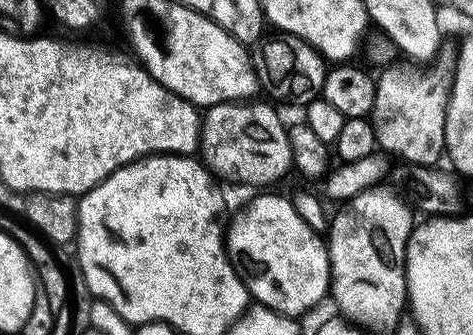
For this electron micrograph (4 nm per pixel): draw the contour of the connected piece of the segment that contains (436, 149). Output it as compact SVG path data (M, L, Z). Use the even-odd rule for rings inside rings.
M436 58L424 71L406 71L403 67L387 65L377 75L377 97L371 110L370 118L375 128L376 144L396 160L404 159L407 163L416 163L416 168L431 169L438 159L445 155L445 113L451 96L451 83L455 80L456 60Z

